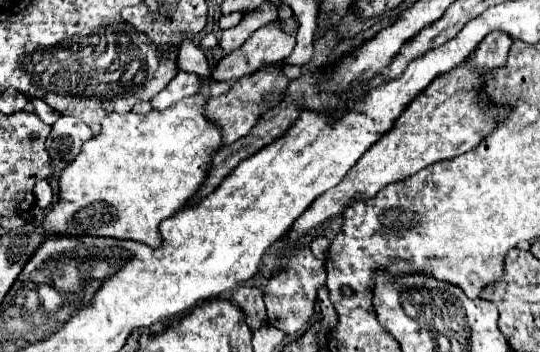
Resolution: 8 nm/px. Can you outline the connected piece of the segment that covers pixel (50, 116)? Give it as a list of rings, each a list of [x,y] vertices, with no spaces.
[[[24,94],[26,98],[28,98],[28,102],[32,102],[32,106],[34,106],[34,112],[46,122],[46,124],[54,124],[58,118],[60,118],[60,114],[56,112],[56,110],[52,110],[44,100],[40,100],[40,98],[36,98],[36,96],[30,96],[30,94]]]

